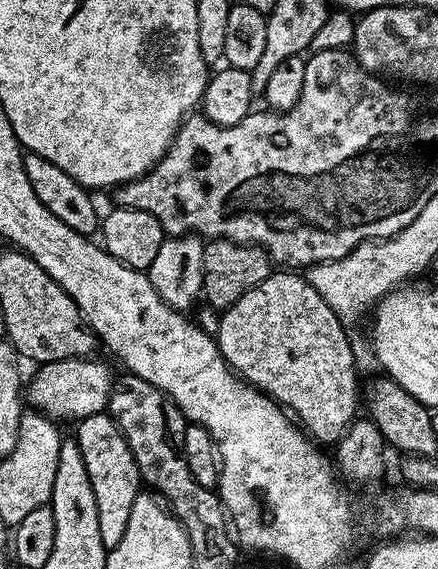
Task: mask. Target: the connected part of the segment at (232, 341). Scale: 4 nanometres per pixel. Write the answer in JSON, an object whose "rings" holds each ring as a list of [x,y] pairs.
{"rings":[[[279,269],[265,277],[261,285],[249,289],[245,297],[222,312],[218,319],[217,342],[227,366],[244,383],[251,384],[264,395],[270,395],[280,407],[290,412],[298,426],[316,444],[335,445],[356,418],[355,406],[361,403],[361,383],[355,380],[357,368],[351,348],[352,340],[347,339],[348,328],[321,297],[321,293],[317,293],[317,289],[313,289],[302,274],[291,269]]]}

